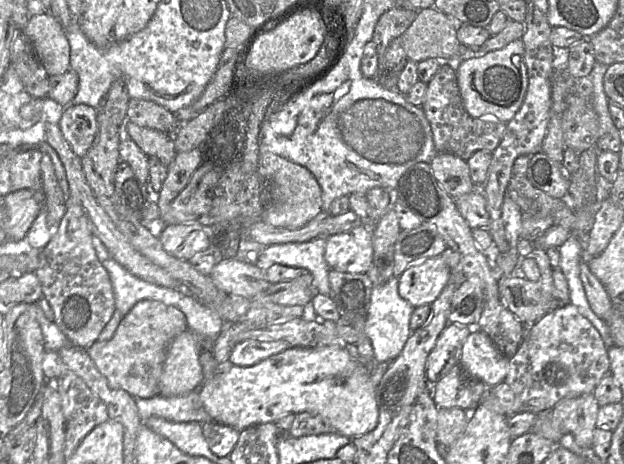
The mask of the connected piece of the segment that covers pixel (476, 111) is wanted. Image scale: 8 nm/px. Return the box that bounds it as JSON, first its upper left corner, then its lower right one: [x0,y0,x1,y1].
[456,39,528,123]

